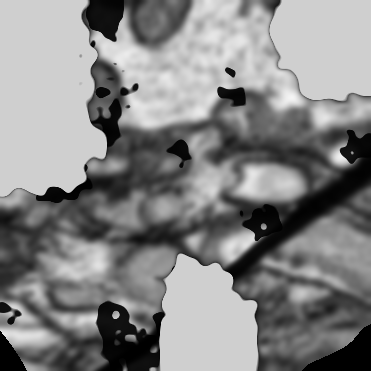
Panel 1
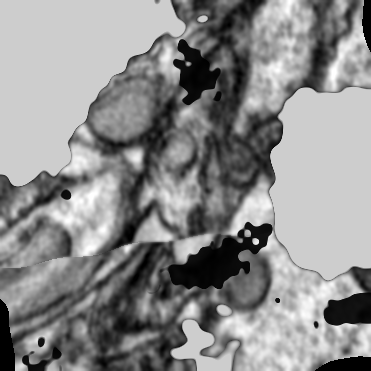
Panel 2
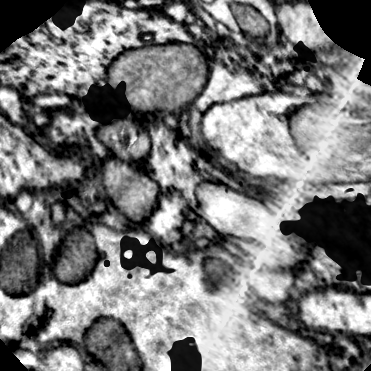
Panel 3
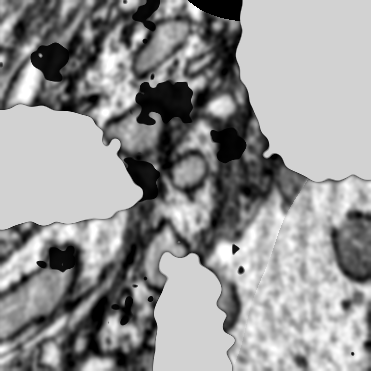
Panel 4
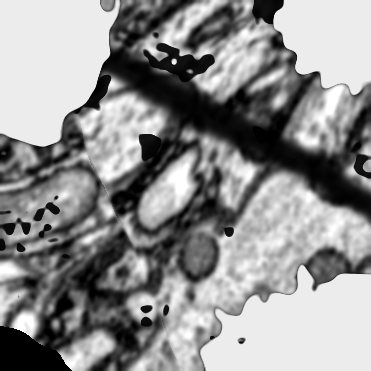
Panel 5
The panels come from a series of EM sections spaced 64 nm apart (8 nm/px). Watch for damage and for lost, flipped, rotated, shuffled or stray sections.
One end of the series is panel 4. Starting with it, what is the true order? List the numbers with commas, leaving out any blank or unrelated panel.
4, 2, 1, 5, 3

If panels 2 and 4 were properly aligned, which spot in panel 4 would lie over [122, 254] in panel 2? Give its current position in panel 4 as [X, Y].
[94, 277]

